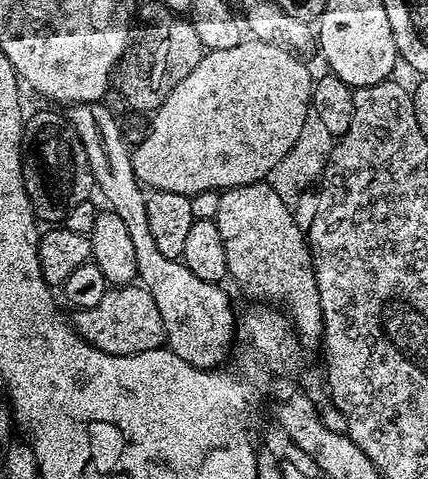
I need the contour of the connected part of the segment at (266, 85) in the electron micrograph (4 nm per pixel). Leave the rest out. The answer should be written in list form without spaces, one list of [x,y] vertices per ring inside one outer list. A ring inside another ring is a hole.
[[[244,38],[241,39],[238,46],[230,46],[230,50],[205,51],[198,66],[194,67],[194,70],[178,83],[174,90],[170,91],[169,97],[162,102],[160,108],[151,117],[151,120],[153,119],[152,132],[146,133],[144,141],[137,148],[131,149],[136,179],[148,190],[170,190],[174,194],[191,197],[199,196],[202,192],[220,192],[225,188],[261,183],[270,174],[270,170],[278,166],[278,162],[281,162],[282,158],[286,158],[290,154],[291,147],[297,142],[298,134],[301,133],[302,124],[306,120],[306,114],[312,103],[313,83],[314,77],[308,71],[305,61],[278,46],[268,44],[265,40]]]

